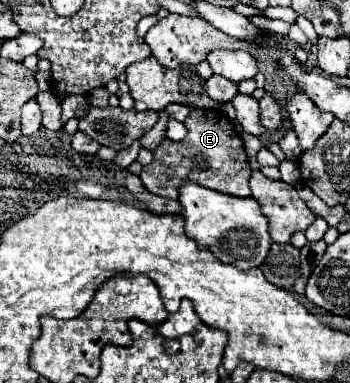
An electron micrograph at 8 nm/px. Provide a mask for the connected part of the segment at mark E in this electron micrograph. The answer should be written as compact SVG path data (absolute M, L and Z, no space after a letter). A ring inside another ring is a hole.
M193 109L185 119L185 127L187 135L183 141L175 143L171 139L163 139L159 147L153 151L153 161L143 167L139 177L147 187L147 191L159 197L177 199L179 187L185 181L193 181L197 185L233 197L251 197L249 189L251 169L233 121L219 109L207 109L207 111Z

